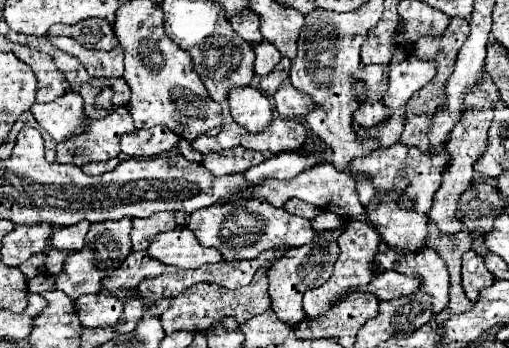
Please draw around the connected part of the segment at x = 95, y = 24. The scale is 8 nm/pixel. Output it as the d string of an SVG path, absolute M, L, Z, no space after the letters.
M86 19L86 21L80 21L76 25L52 25L48 29L50 35L64 35L64 37L72 37L76 39L82 47L86 49L112 49L114 43L112 43L112 37L114 37L114 31L110 27L110 23L106 19Z

